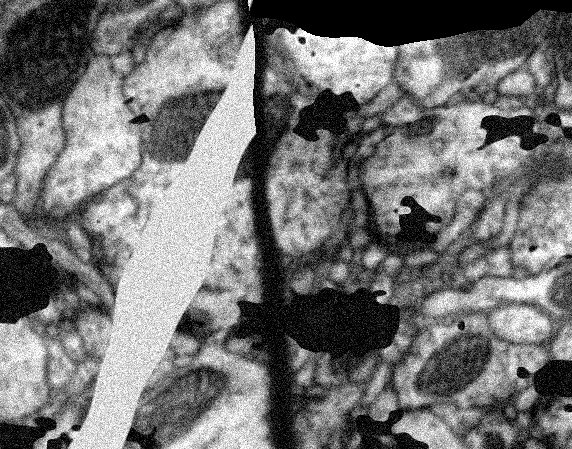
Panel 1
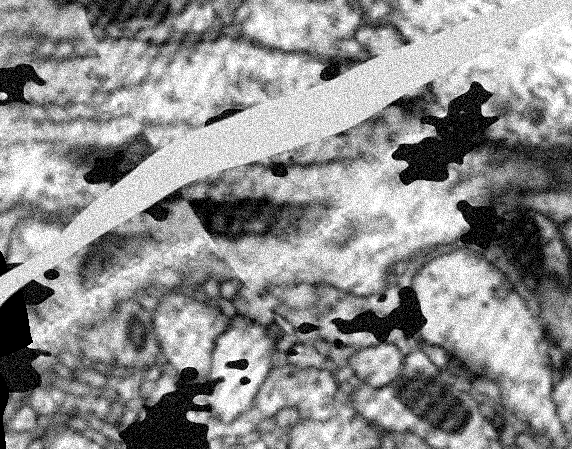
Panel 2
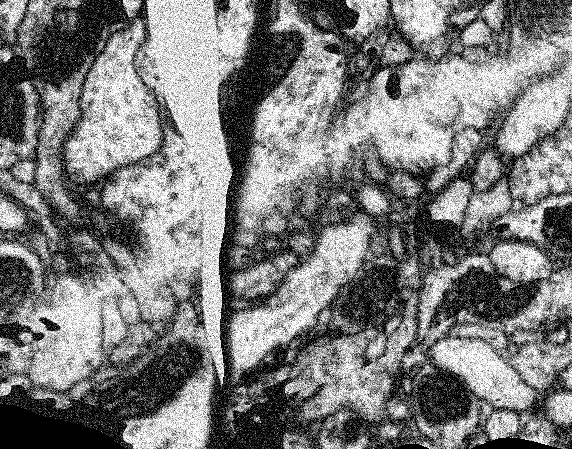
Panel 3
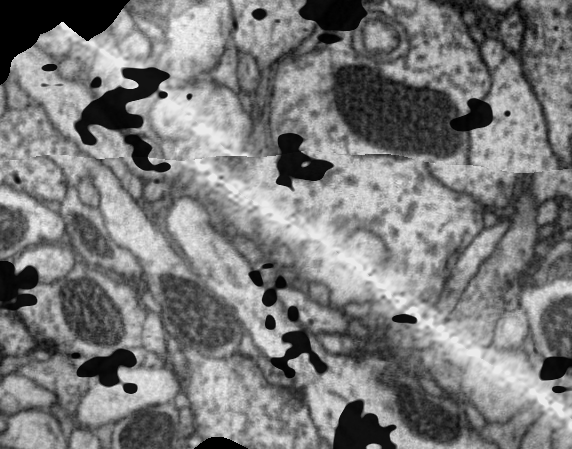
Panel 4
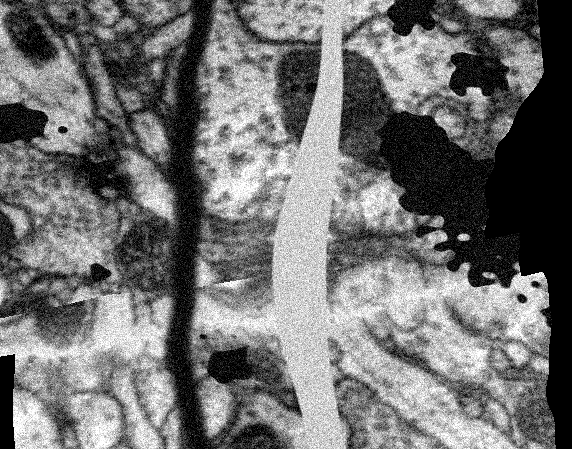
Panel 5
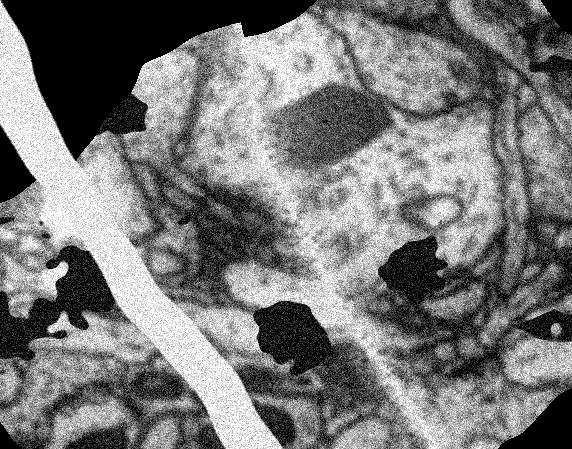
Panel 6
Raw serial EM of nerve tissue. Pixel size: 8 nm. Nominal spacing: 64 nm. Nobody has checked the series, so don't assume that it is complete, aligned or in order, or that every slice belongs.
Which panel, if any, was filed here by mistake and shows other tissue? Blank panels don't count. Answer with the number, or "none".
2

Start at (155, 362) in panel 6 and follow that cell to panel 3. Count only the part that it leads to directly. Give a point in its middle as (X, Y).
(486, 173)

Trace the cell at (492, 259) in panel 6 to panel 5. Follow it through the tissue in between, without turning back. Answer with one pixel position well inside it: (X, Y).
(155, 69)

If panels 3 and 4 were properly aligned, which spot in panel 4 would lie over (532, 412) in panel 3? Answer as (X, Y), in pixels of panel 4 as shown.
(60, 435)

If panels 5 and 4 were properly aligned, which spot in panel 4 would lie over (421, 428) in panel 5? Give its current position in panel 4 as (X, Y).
(48, 114)

